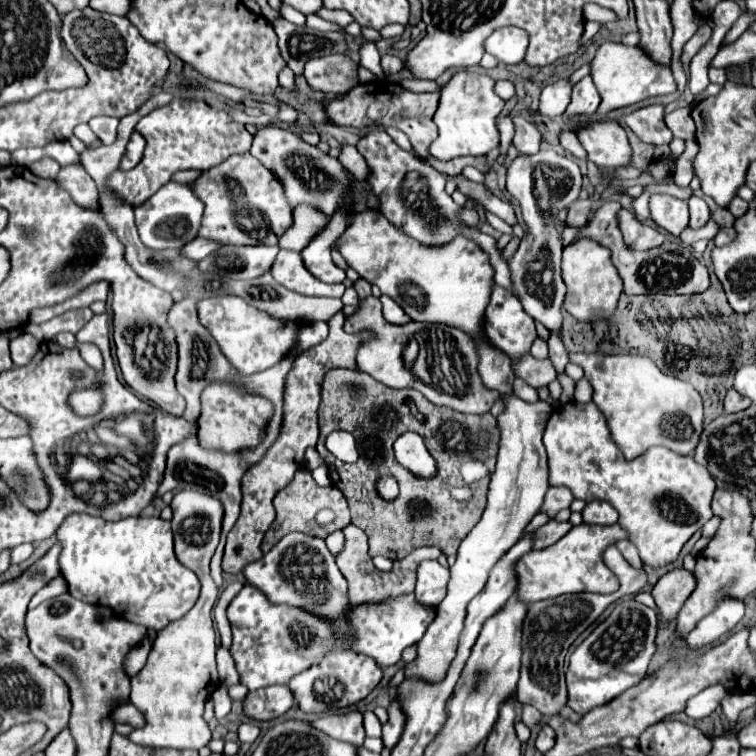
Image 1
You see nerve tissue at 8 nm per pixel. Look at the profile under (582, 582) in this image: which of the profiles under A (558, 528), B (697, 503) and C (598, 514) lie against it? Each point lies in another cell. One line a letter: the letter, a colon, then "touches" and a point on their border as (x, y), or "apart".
A: touches (555, 542)
B: touches (624, 528)
C: touches (599, 524)

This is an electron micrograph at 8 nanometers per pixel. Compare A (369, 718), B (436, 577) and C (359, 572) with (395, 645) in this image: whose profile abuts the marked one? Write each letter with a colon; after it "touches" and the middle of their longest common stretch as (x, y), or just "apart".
A: apart
B: touches (422, 604)
C: touches (382, 601)

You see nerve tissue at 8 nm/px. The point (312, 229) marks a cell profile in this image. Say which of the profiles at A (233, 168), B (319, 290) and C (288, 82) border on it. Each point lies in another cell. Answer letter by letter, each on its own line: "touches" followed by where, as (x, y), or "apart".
A: touches (288, 227)
B: touches (290, 249)
C: apart

